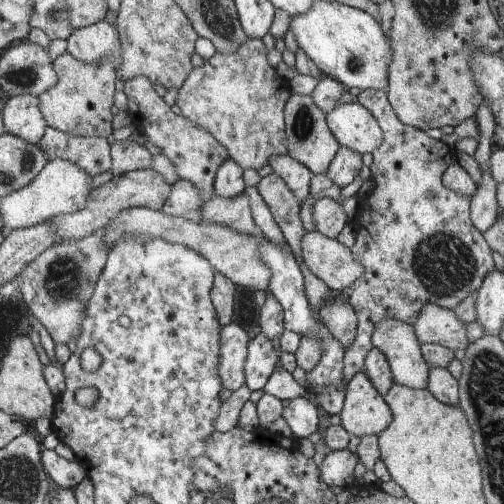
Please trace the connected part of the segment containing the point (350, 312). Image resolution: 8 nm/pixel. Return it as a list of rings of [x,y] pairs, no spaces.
[[[340,294],[331,301],[322,304],[319,314],[324,326],[328,326],[330,334],[348,348],[358,332],[358,316],[356,312]]]

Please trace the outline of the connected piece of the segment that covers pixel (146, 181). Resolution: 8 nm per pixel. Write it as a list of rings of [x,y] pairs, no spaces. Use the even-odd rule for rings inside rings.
[[[154,169],[130,171],[115,176],[102,186],[96,187],[89,196],[86,208],[66,215],[54,216],[47,224],[52,226],[52,230],[58,234],[58,238],[62,238],[62,241],[82,239],[90,234],[101,232],[116,216],[120,216],[122,212],[131,208],[144,207],[162,210],[168,196],[170,196],[170,190],[172,190],[172,185],[170,186],[163,175]]]

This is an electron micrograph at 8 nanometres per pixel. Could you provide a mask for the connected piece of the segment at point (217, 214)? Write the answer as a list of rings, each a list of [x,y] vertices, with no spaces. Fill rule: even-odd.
[[[243,191],[234,198],[212,197],[202,206],[203,222],[224,224],[226,228],[246,232],[246,236],[253,234],[257,228],[250,212],[248,195]]]

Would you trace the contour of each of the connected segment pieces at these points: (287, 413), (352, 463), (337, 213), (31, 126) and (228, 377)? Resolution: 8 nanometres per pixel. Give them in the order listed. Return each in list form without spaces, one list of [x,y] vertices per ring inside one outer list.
[[[292,399],[283,410],[284,420],[294,437],[306,438],[318,430],[318,400]]]
[[[348,450],[332,451],[320,464],[318,470],[322,482],[328,486],[338,486],[344,489],[356,484],[354,470],[359,462],[358,454]]]
[[[332,198],[317,199],[312,214],[316,230],[328,238],[337,238],[349,222],[342,204]]]
[[[14,95],[2,110],[5,132],[22,138],[28,144],[38,145],[48,130],[48,122],[41,112],[38,96]]]
[[[232,322],[222,328],[221,331],[221,366],[219,372],[221,380],[228,390],[238,390],[245,386],[246,382],[246,346],[248,346],[248,334]]]

